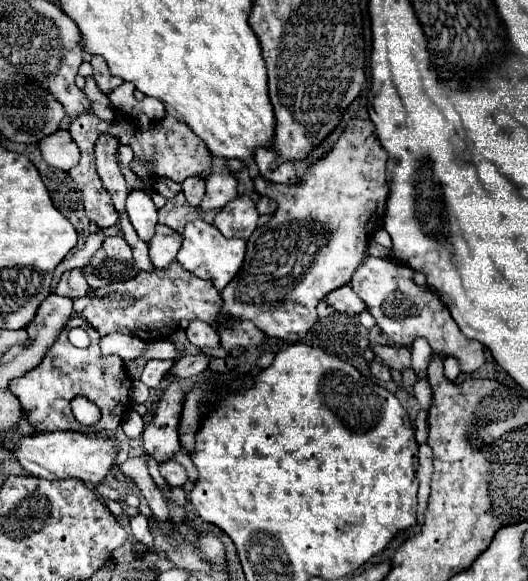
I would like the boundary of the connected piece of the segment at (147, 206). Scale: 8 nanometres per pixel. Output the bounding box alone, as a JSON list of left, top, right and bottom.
[127,190,157,242]

